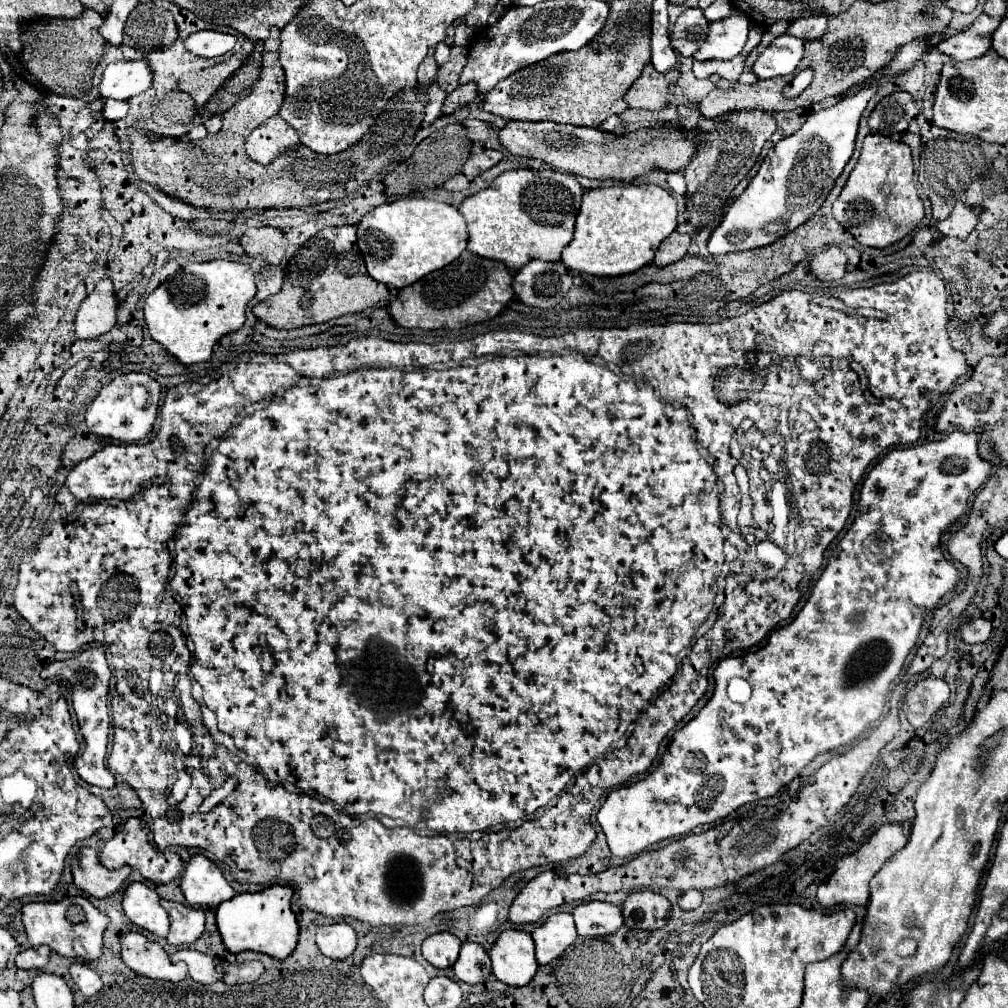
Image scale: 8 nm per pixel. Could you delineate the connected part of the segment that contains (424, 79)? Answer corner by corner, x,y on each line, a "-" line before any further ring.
427,54
425,60
423,60
421,66
419,66
419,74
417,74
419,84
427,84
427,82
431,82
433,76
435,76
435,72
437,72
437,62
435,62
433,54

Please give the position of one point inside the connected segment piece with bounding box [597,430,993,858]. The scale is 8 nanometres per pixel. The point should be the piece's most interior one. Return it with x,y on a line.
819,682

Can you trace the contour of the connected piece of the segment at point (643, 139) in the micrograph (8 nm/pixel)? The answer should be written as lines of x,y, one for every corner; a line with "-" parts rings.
507,122
503,130
499,130
499,142
515,156
539,158
551,164
557,170
571,172
575,176
585,178
631,178
641,176
643,172
651,172
661,168
665,172
683,170
689,160
697,154
699,136
691,140
691,132
681,132
675,128
673,132
665,126
643,128
629,136
607,134
599,128
581,128
571,124
555,124
555,122

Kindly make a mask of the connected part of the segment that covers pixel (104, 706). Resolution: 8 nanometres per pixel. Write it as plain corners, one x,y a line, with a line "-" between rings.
87,648
79,654
75,654
71,660
63,662
53,662
41,672
41,678
46,680
56,676
63,676
69,682
75,682
73,692
71,692
71,702
73,710
77,714
77,722
81,726
81,734
85,738
85,750
81,750
73,758
73,766
79,772
81,780
99,786
99,788
113,788
115,778
105,766
105,756
107,756
107,742
109,742
109,678
111,670
105,660
105,648

